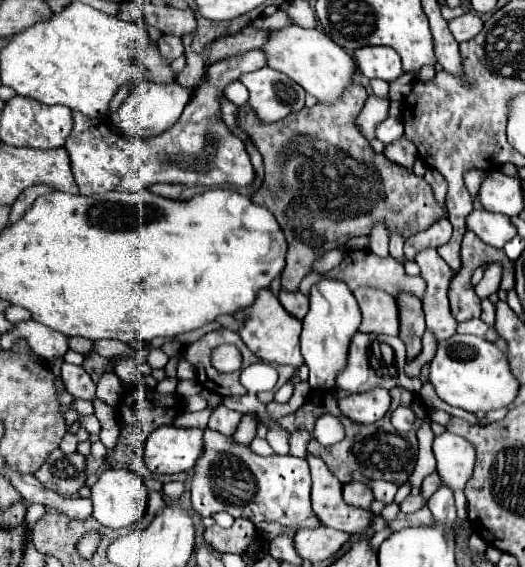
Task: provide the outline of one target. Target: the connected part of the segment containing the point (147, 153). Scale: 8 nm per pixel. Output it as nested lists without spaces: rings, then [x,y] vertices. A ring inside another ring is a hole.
[[[252,50],[250,54],[216,62],[208,68],[200,90],[186,104],[176,126],[158,134],[156,138],[144,138],[144,142],[130,142],[134,146],[132,168],[116,186],[116,192],[138,192],[152,184],[180,184],[184,188],[250,188],[254,184],[254,168],[244,142],[234,136],[222,120],[220,98],[224,98],[224,86],[240,80],[240,74],[248,74],[266,66],[264,54]]]

